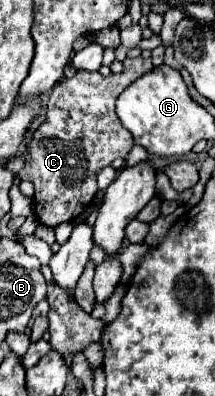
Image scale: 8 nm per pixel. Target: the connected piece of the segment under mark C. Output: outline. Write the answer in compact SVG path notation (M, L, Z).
M126 57L124 71L102 77L100 73L78 71L70 79L62 79L48 99L46 121L34 131L30 141L30 159L18 173L20 179L34 183L34 213L40 223L56 227L80 217L92 203L98 185L96 175L116 157L126 157L134 147L132 135L120 123L114 101L118 95L144 73L154 69L150 59Z

